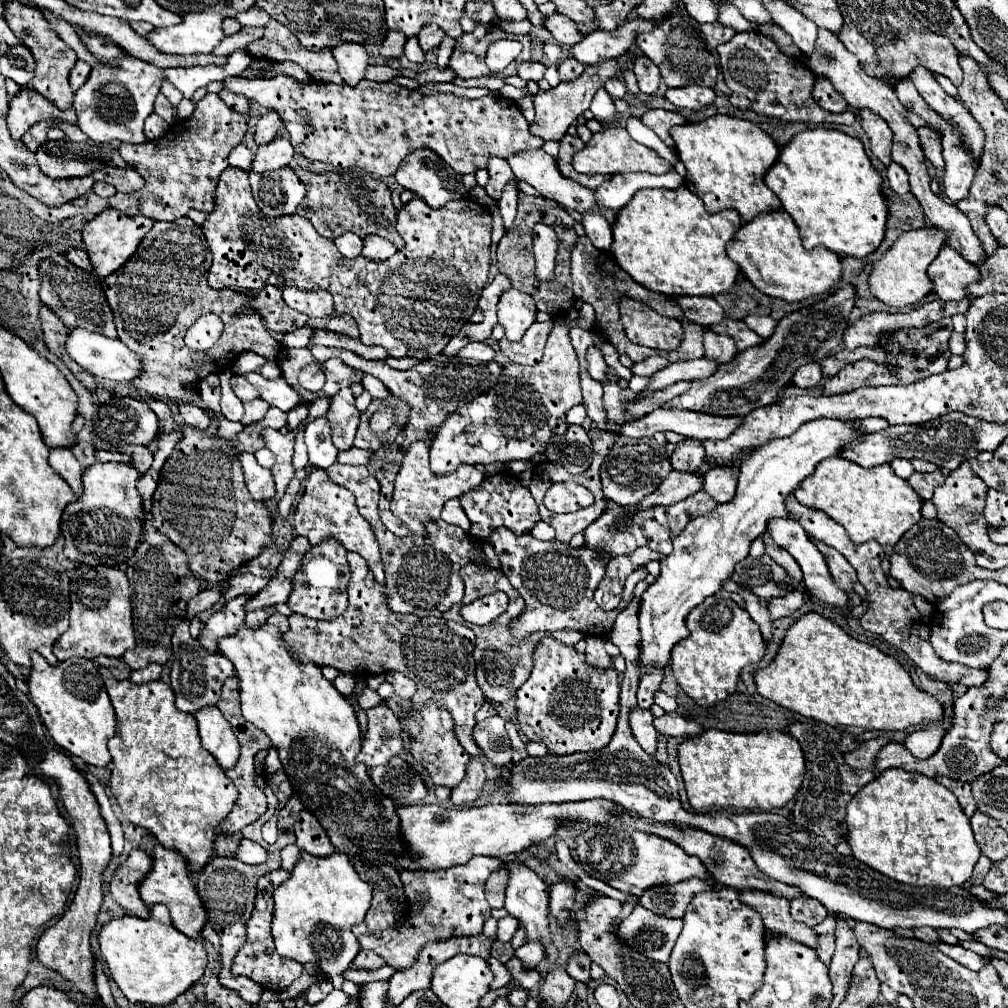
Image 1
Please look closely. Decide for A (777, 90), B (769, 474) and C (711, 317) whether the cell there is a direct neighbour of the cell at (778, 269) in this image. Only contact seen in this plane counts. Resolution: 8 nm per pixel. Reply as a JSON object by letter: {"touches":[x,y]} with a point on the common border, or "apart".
{"A":"apart","B":"apart","C":"apart"}

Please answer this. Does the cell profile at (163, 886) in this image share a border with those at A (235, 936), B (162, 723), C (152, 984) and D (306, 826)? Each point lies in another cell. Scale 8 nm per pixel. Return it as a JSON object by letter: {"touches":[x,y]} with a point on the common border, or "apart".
{"A":{"touches":[201,902]},"B":{"touches":[179,852]},"C":{"touches":[172,921]},"D":"apart"}

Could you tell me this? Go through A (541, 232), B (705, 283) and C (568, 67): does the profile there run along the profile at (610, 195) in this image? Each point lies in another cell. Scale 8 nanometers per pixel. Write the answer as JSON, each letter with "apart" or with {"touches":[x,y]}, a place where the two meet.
{"A":"apart","B":{"touches":[646,188]},"C":"apart"}

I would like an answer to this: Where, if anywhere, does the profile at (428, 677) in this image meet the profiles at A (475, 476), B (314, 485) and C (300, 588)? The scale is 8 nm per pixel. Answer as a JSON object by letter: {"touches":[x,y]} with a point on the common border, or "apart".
{"A":{"touches":[404,612]},"B":{"touches":[367,566]},"C":{"touches":[347,598]}}

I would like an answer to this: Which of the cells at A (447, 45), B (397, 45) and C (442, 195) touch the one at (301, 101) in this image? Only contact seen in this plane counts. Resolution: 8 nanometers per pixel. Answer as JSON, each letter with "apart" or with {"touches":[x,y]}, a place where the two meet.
{"A":"apart","B":"apart","C":{"touches":[434,151]}}

